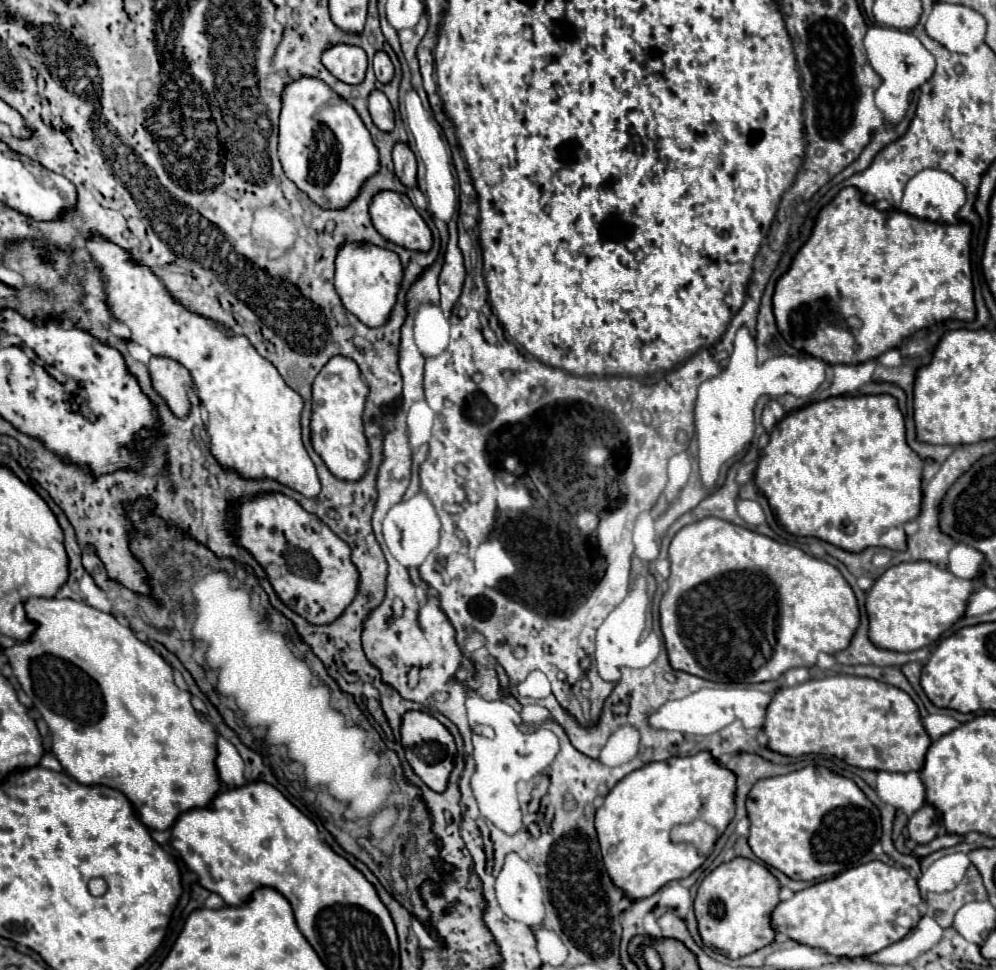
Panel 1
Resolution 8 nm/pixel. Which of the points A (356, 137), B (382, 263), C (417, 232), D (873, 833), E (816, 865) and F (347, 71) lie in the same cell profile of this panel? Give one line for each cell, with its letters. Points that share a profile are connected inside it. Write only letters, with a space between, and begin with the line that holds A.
A
B
C
D E
F

